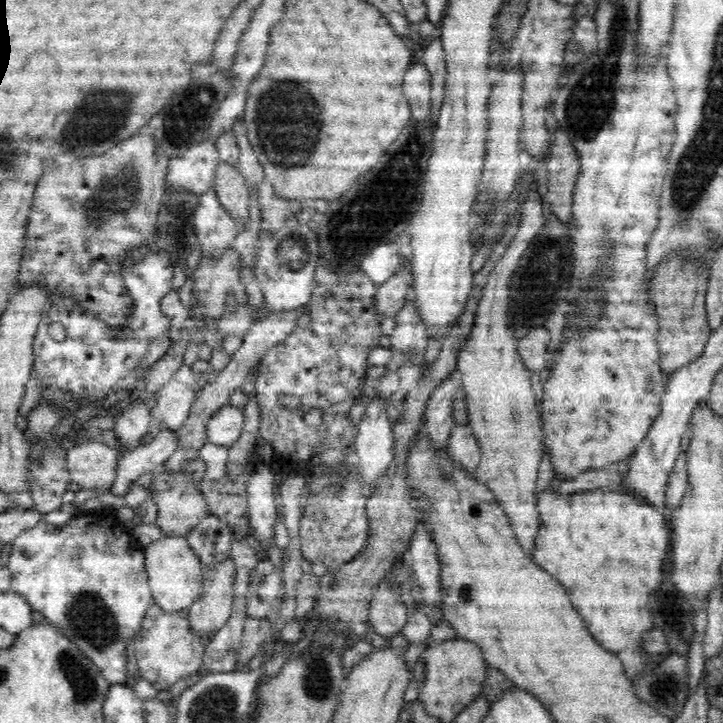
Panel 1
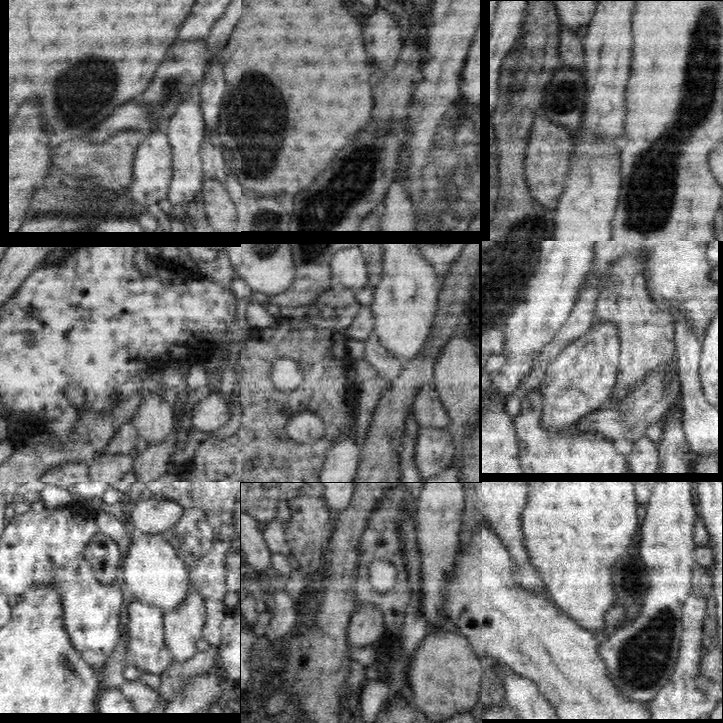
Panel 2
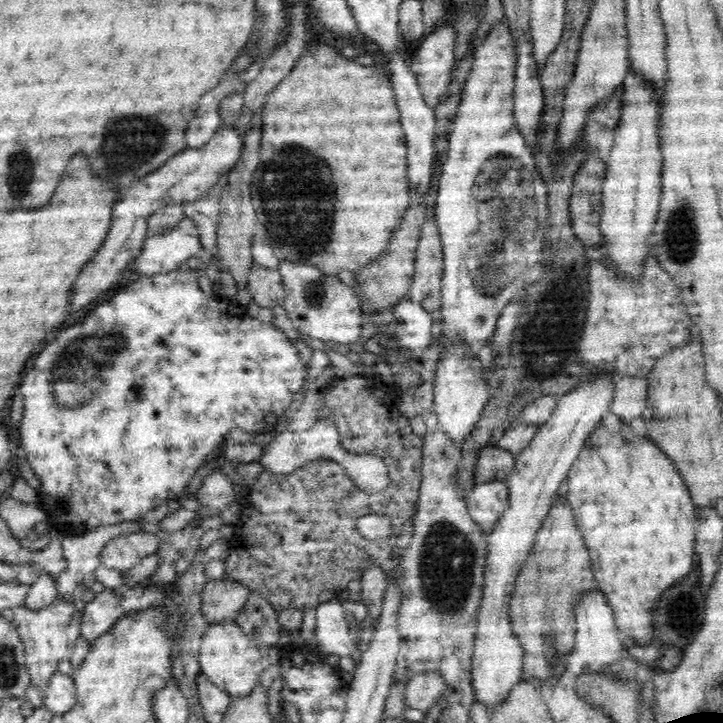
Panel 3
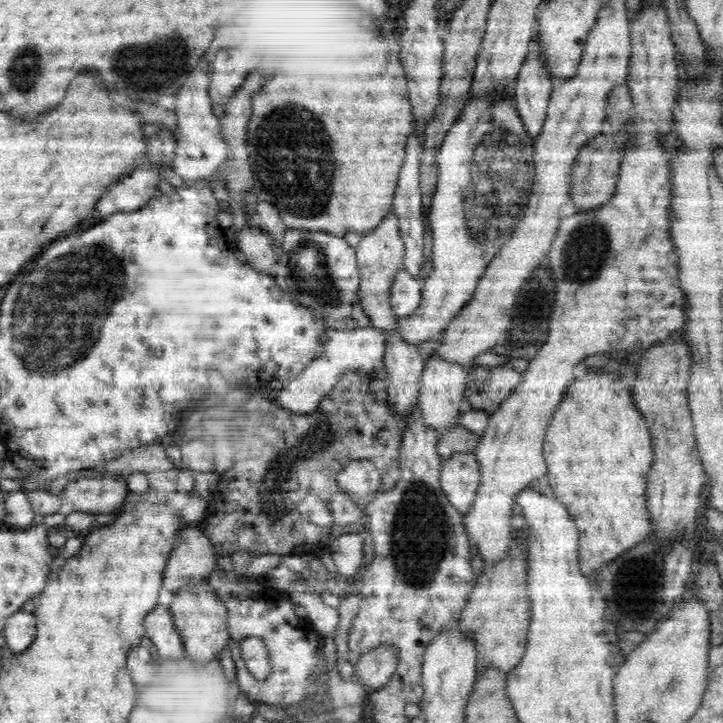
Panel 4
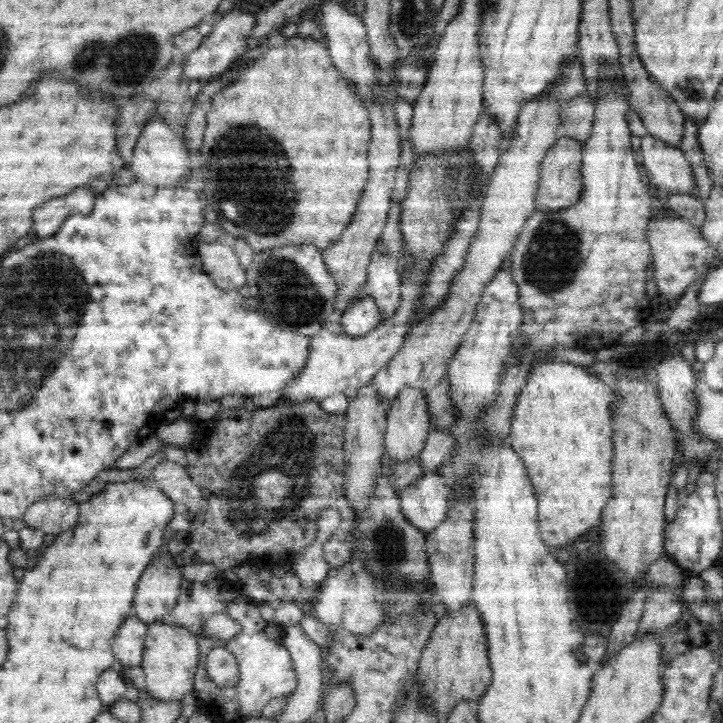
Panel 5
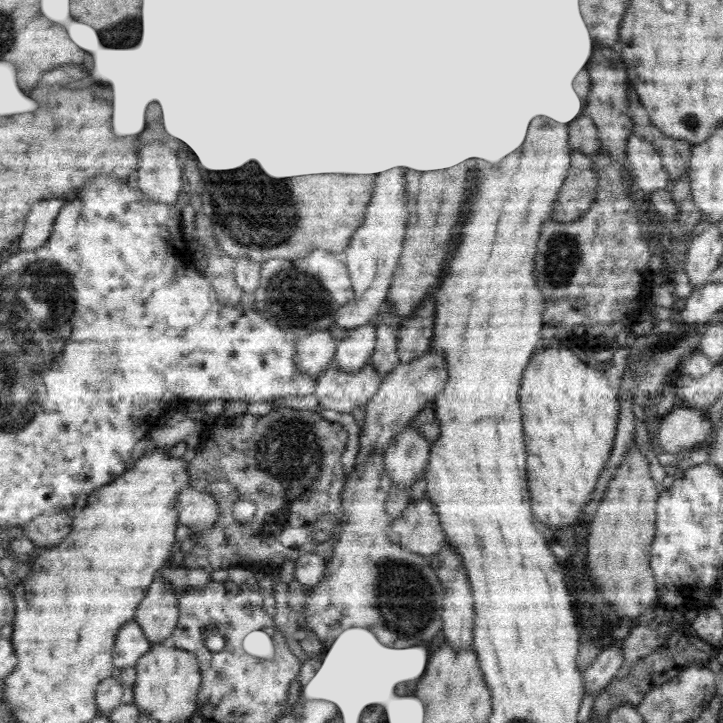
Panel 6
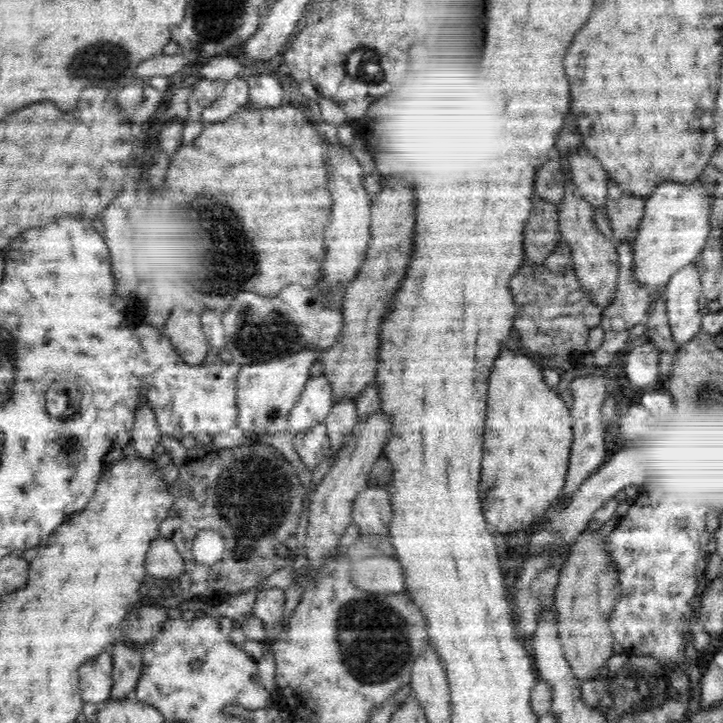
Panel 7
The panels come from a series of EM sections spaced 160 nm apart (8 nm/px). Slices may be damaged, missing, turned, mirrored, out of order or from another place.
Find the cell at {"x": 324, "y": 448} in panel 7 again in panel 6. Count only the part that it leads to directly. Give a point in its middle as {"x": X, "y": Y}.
{"x": 342, "y": 391}

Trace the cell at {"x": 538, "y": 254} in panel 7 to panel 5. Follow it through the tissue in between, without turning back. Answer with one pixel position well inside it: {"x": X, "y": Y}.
{"x": 560, "y": 188}

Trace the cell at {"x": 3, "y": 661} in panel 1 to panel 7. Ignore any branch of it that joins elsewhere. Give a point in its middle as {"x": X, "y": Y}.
{"x": 89, "y": 576}

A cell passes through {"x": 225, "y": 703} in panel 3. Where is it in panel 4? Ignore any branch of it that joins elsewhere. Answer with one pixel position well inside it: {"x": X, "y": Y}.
{"x": 160, "y": 627}

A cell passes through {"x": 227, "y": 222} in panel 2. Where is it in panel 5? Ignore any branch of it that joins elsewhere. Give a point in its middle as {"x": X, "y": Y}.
{"x": 219, "y": 261}

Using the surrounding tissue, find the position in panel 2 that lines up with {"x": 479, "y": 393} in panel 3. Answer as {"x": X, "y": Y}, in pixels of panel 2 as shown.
{"x": 422, "y": 354}

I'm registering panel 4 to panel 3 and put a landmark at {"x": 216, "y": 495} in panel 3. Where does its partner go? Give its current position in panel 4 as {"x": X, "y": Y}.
{"x": 192, "y": 434}

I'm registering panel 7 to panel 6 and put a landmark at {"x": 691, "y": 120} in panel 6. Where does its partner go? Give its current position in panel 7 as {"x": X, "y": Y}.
{"x": 649, "y": 145}

